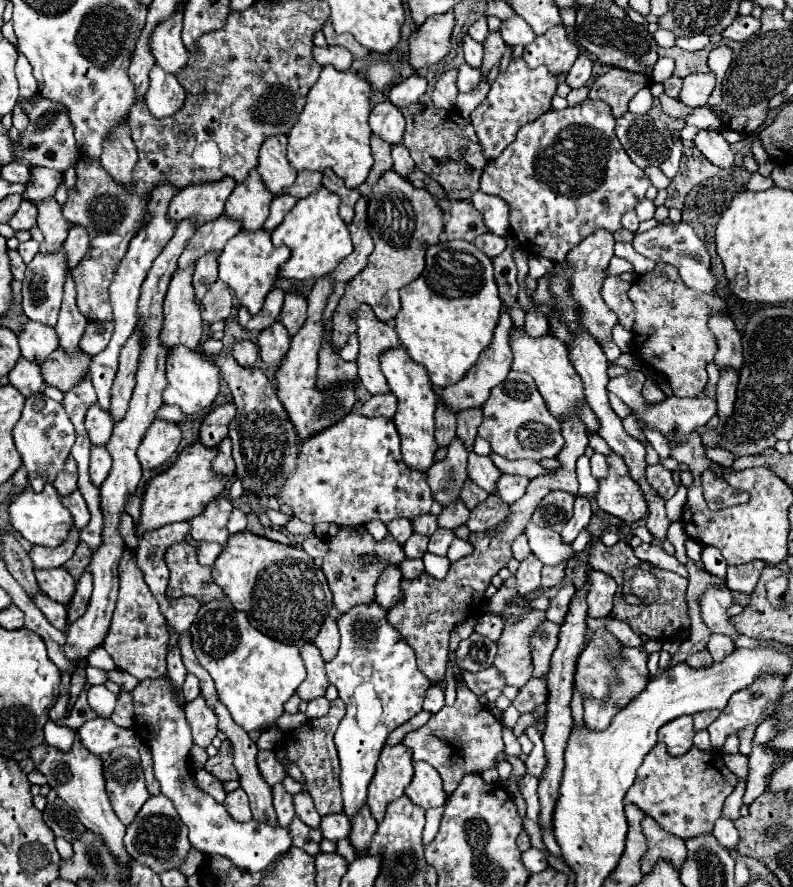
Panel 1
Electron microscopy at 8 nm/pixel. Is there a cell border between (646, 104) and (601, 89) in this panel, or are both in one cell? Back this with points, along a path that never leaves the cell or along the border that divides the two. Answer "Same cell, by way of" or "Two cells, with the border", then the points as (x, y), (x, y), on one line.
Two cells, with the border (629, 111), (628, 104), (630, 103), (630, 100), (635, 95), (637, 95), (637, 93), (640, 90), (649, 87)

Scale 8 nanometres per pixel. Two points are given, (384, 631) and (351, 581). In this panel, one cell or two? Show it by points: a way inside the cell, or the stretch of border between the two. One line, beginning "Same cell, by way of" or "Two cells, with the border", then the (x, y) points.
Two cells, with the border (341, 615), (344, 612), (348, 612), (348, 610), (350, 610), (350, 608), (353, 608), (355, 605), (367, 603), (371, 604), (375, 601)

